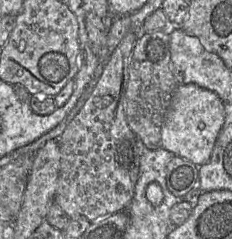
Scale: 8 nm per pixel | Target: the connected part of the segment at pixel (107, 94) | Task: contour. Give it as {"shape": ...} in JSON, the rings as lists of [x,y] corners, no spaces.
{"shape":[[[129,31],[112,50],[103,71],[83,106],[70,120],[58,139],[60,170],[55,203],[71,218],[85,217],[91,223],[120,211],[127,211],[139,177],[140,158],[137,136],[129,127],[125,114],[125,91],[129,79],[129,62],[134,45],[142,32]]]}

